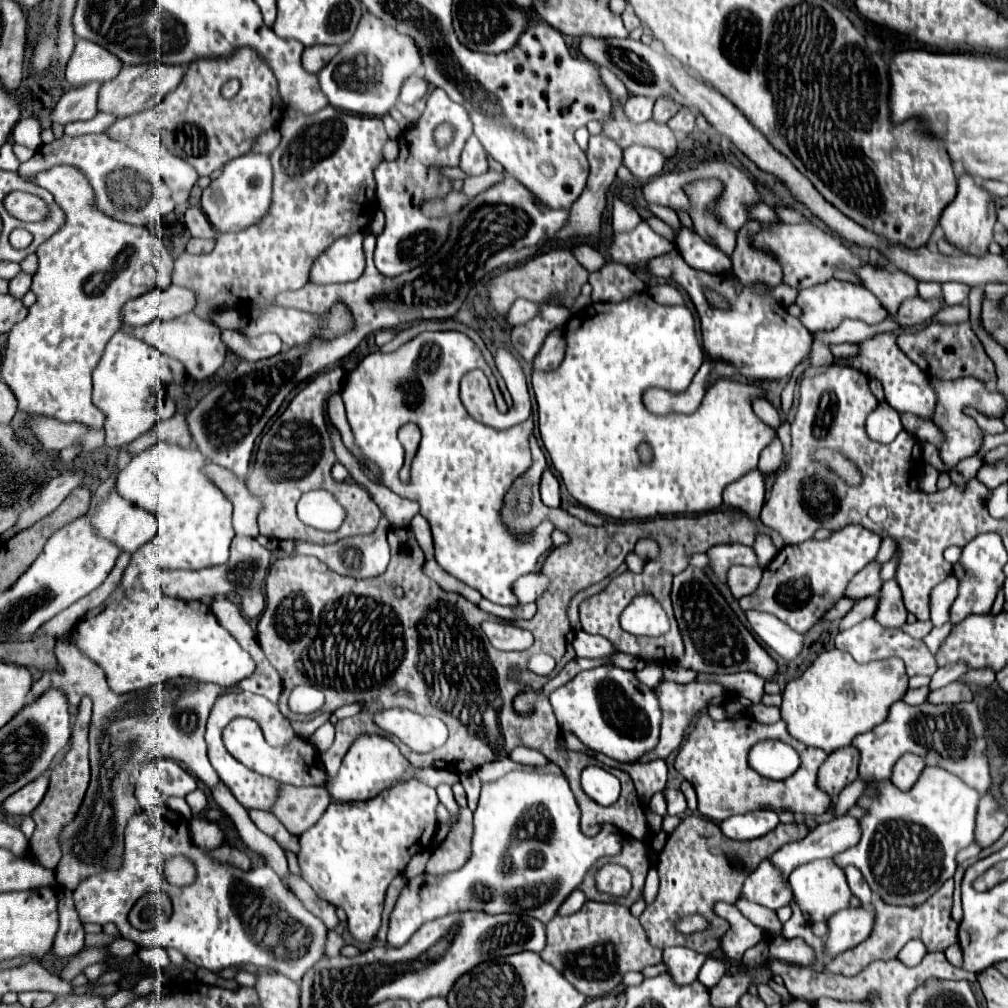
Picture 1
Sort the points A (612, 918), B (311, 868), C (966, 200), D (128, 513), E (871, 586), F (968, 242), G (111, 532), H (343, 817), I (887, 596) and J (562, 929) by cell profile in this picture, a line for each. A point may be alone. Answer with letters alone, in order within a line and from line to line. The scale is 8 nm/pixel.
A J
B H
C F
D G
E
I

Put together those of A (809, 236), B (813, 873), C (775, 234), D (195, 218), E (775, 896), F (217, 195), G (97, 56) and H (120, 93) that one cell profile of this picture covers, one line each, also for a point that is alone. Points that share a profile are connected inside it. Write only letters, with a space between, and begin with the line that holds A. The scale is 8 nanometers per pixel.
A C
B
D
E
F
G
H

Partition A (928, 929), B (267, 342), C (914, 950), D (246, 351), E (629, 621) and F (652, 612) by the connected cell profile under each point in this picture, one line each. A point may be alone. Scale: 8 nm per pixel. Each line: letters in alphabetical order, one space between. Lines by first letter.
A
B D
C
E F

